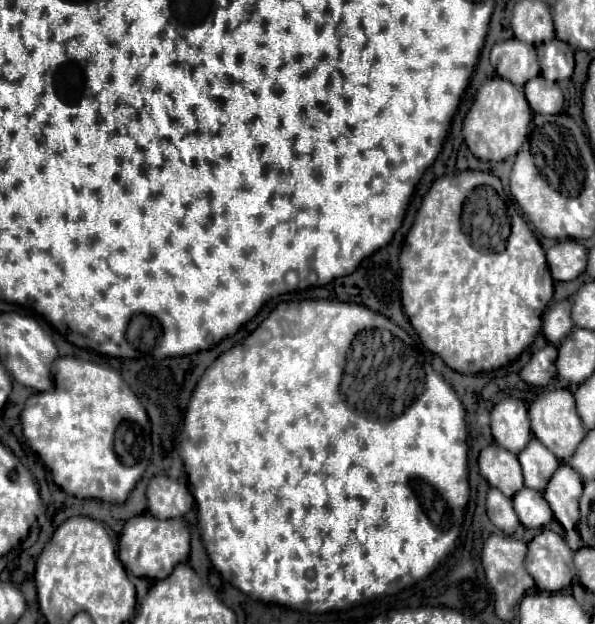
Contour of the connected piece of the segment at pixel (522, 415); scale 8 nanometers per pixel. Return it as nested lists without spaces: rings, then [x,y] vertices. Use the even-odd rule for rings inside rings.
[[[505,398],[491,410],[491,432],[499,446],[519,454],[531,438],[531,424],[525,402]]]

